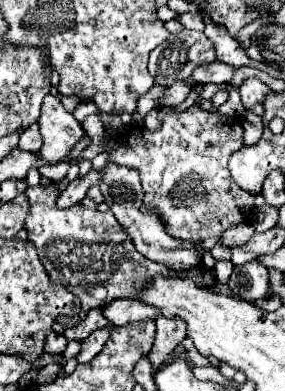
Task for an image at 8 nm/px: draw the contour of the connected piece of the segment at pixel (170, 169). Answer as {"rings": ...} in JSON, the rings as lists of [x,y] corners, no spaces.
{"rings":[[[191,105],[181,113],[175,107],[161,107],[159,121],[161,125],[155,131],[147,127],[123,131],[115,143],[105,141],[105,127],[99,125],[99,117],[89,115],[81,125],[91,141],[81,151],[81,159],[107,153],[107,163],[137,169],[145,193],[143,205],[165,223],[167,233],[183,241],[193,241],[195,245],[201,241],[211,249],[225,229],[249,221],[253,213],[255,197],[245,193],[227,169],[231,153],[243,145],[241,119],[223,117]]]}

